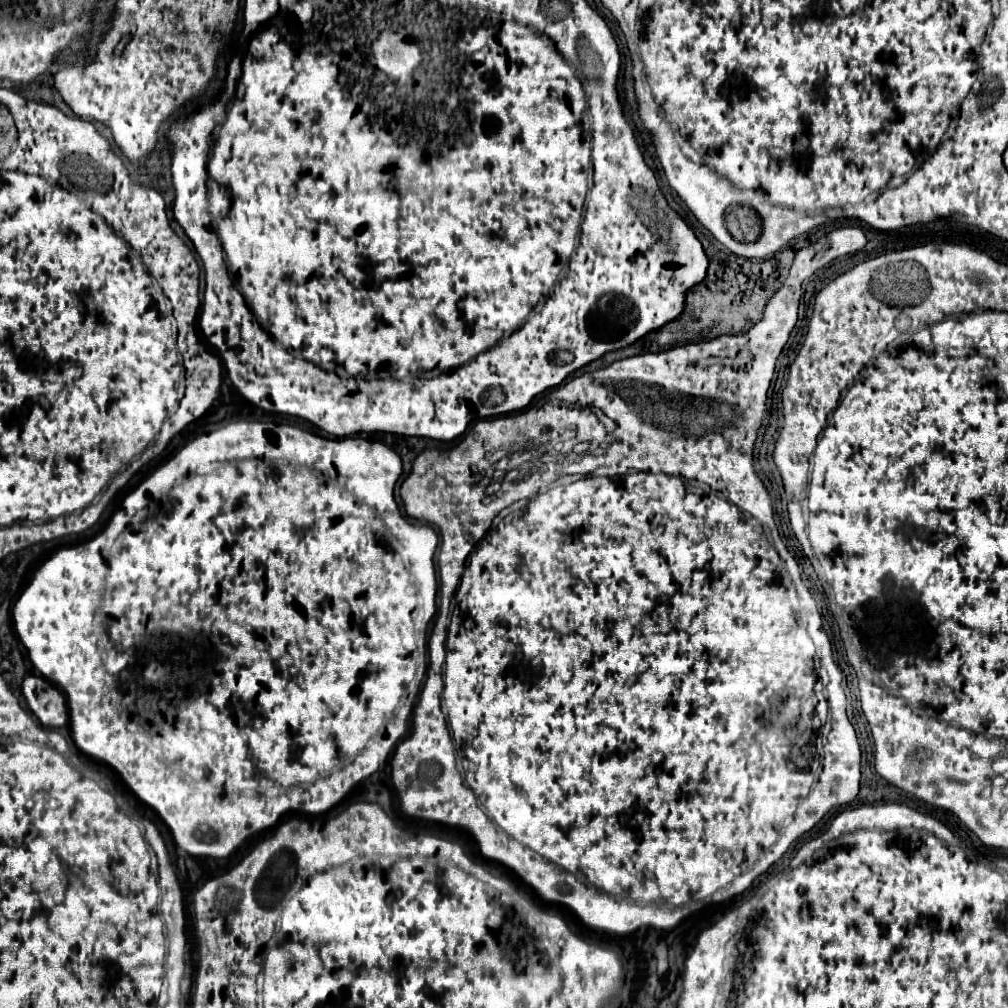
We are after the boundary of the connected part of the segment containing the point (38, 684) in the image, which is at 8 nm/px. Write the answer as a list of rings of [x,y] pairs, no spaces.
[[[27,676],[23,680],[23,694],[27,698],[29,708],[33,710],[33,714],[39,718],[43,726],[59,728],[67,724],[69,716],[67,716],[65,696],[45,678]]]

